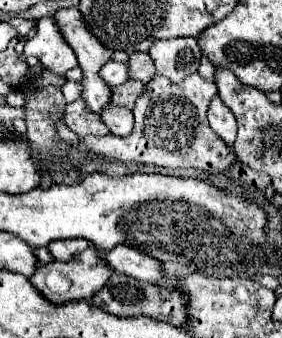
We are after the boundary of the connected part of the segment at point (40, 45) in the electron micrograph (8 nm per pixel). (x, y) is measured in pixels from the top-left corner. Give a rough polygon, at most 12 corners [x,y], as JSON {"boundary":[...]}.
{"boundary":[[52,17],[38,21],[24,55],[54,75],[78,65]]}

